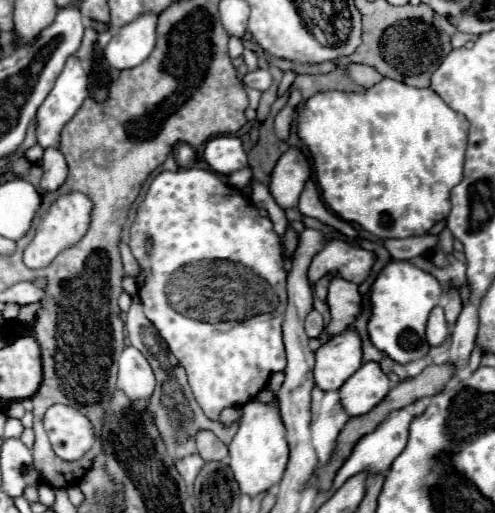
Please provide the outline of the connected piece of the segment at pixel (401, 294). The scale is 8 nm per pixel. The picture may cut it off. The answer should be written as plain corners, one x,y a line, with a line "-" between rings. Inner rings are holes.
390,260
370,288
370,320
368,320
368,336
372,344
390,356
398,364
406,364
426,356
428,344
424,340
424,328
428,314
438,306
442,298
440,282
420,270
418,266
402,260

